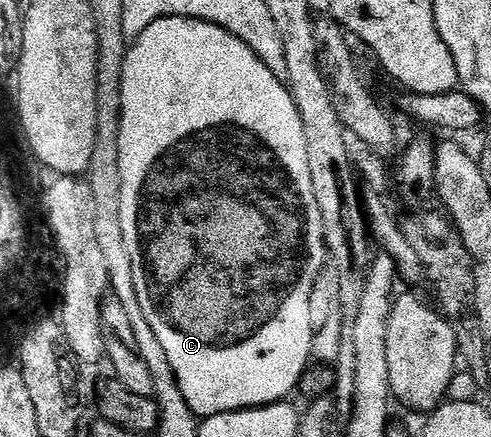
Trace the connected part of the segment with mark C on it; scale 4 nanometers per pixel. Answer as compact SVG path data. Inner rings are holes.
M173 17L173 18L172 18L172 19L158 19L158 20L157 20L157 21L153 21L153 25L149 25L149 26L148 26L148 27L147 27L147 28L146 28L146 29L145 29L145 33L141 33L141 34L140 34L140 35L139 35L139 38L138 38L138 39L136 39L136 40L134 40L134 42L132 42L132 43L131 43L131 44L130 44L130 47L129 47L129 50L128 50L128 53L127 53L127 58L126 58L126 59L124 59L124 60L123 60L123 88L122 88L122 89L121 89L121 125L120 125L120 126L119 126L119 148L120 148L120 149L121 149L121 230L123 230L123 232L125 232L125 245L129 245L129 257L130 257L130 258L131 258L131 259L132 259L132 260L133 260L133 282L135 282L135 284L137 284L137 301L141 301L141 309L145 309L145 318L147 318L147 320L148 320L148 321L149 321L149 325L153 325L153 333L157 333L157 341L161 341L161 345L162 345L162 347L163 347L163 348L165 348L165 354L167 354L167 355L168 355L168 357L169 357L169 365L173 365L173 373L177 373L177 381L178 381L178 382L179 382L179 384L180 384L180 385L181 385L181 393L185 393L185 401L189 401L189 409L193 409L193 410L194 410L194 411L195 411L195 413L196 413L196 415L198 415L198 416L200 416L200 417L206 417L206 416L208 416L208 415L220 415L220 414L221 414L221 413L225 413L225 412L226 412L226 411L246 411L246 410L248 410L248 409L250 409L250 408L252 408L252 407L265 407L265 406L267 406L267 404L268 404L268 403L278 403L278 402L280 402L280 401L283 401L283 400L286 400L286 399L287 399L287 398L288 398L288 396L287 396L287 394L289 394L289 393L290 393L290 391L292 391L292 392L294 392L294 391L295 391L295 390L296 390L296 388L298 388L298 385L299 385L299 379L300 379L300 378L302 378L302 376L303 376L303 373L304 373L304 371L305 371L305 370L307 370L307 368L308 368L308 367L309 367L309 364L310 364L310 363L311 363L311 362L312 362L312 356L311 356L311 346L312 346L312 345L313 345L313 341L314 341L314 335L315 335L315 333L316 333L316 331L314 331L314 329L312 329L312 328L311 328L311 322L310 322L310 321L309 321L309 293L313 293L313 285L314 285L314 284L315 284L315 282L317 282L317 280L319 280L319 276L320 276L320 275L322 275L322 274L323 274L323 272L324 272L324 270L325 270L325 268L326 268L326 267L327 267L327 266L328 266L328 263L329 263L329 256L328 256L328 254L327 254L327 242L326 242L326 241L325 241L325 229L324 229L324 228L323 228L323 222L322 222L322 221L321 221L321 209L317 209L317 193L313 193L313 173L312 173L312 172L311 172L311 170L310 170L310 169L309 169L309 145L308 145L308 144L307 144L307 138L306 138L306 137L305 137L305 125L304 125L304 124L303 124L303 121L302 121L302 119L301 119L301 113L300 113L300 112L299 112L299 110L298 110L298 109L297 109L297 105L296 105L296 104L295 104L295 98L294 98L294 97L292 97L292 95L291 95L291 93L290 93L290 90L288 90L288 88L287 88L287 87L286 87L286 86L285 86L285 83L284 83L284 80L283 80L283 83L282 83L282 81L281 81L281 80L279 80L279 78L280 78L280 76L279 76L279 75L278 75L278 74L276 74L276 72L274 72L274 71L272 71L272 70L271 70L271 68L270 68L270 67L267 67L267 66L265 66L265 64L263 64L263 63L262 63L262 62L261 62L261 60L259 60L259 59L258 59L258 58L257 58L257 56L255 56L255 54L253 54L253 52L252 52L252 51L251 51L251 48L249 48L249 47L247 47L247 46L246 46L246 45L245 45L245 44L244 44L244 43L243 43L243 42L242 42L242 41L241 41L241 40L240 40L240 39L238 39L238 37L236 37L236 35L234 35L234 34L233 34L233 33L229 33L229 32L228 32L228 31L226 31L226 30L225 30L225 29L221 29L221 28L220 28L220 27L219 27L219 26L218 26L218 25L217 25L217 24L216 24L216 23L206 23L206 22L205 22L205 20L204 20L204 19L182 19L182 18L181 18L181 17Z

